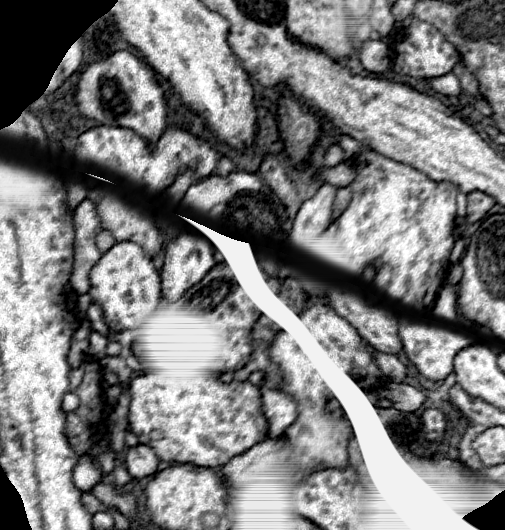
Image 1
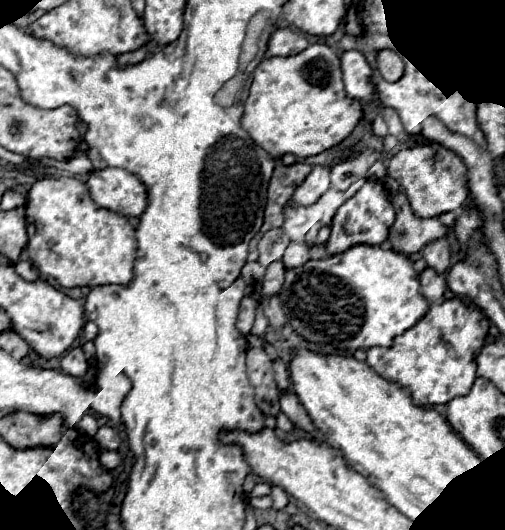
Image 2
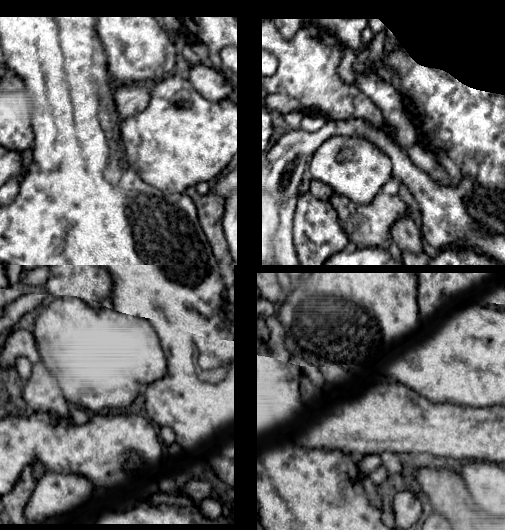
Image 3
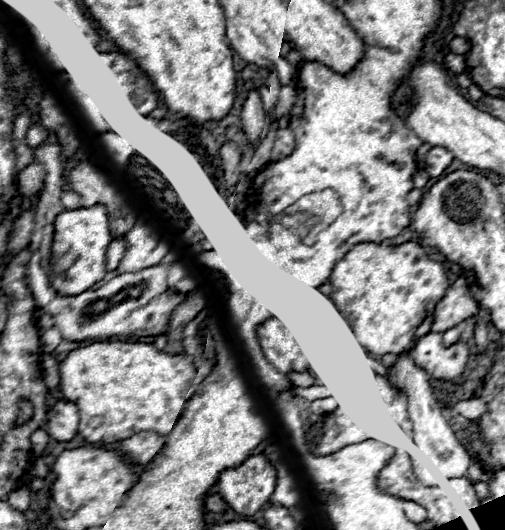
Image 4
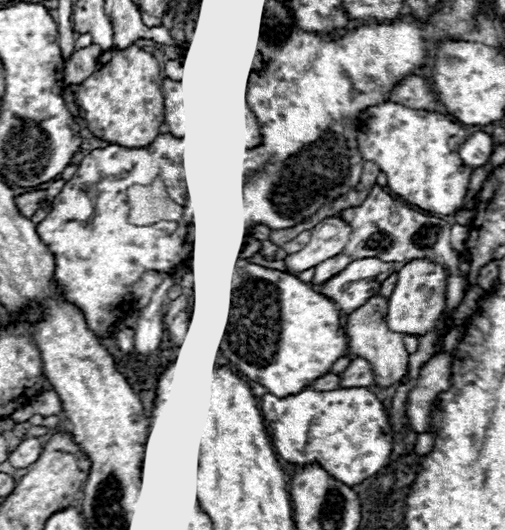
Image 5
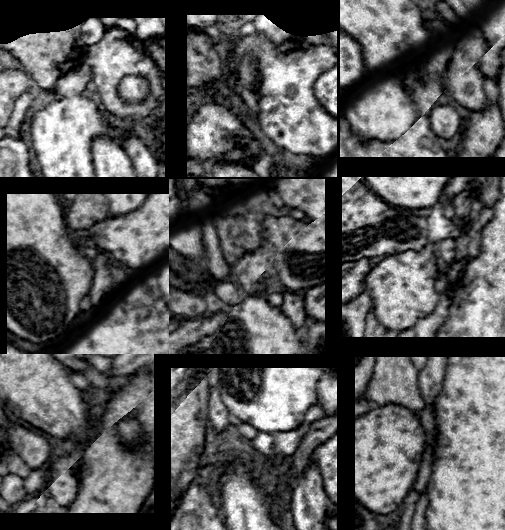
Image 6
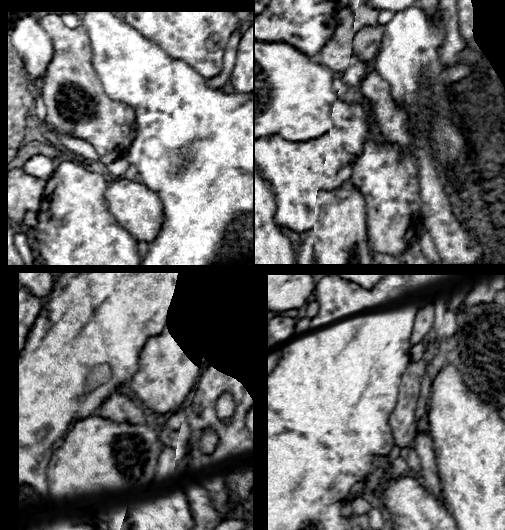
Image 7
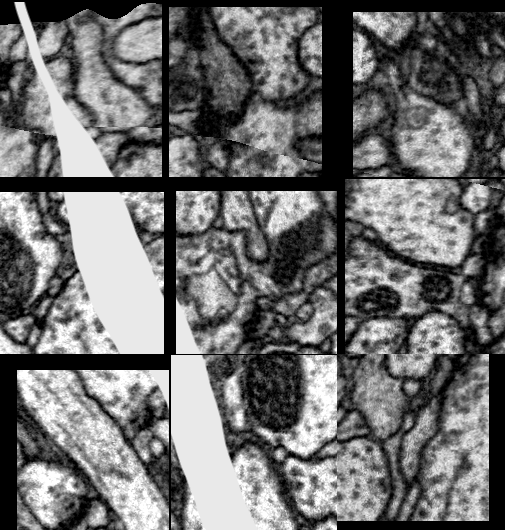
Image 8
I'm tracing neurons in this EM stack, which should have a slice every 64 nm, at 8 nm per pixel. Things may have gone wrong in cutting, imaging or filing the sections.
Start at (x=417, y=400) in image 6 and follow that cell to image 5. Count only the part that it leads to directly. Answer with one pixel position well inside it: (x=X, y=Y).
(x=368, y=338)

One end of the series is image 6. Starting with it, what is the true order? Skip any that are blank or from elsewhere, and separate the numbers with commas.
6, 1, 8, 5, 4, 3, 2, 7

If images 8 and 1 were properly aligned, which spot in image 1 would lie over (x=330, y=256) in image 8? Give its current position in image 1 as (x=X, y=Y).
(x=262, y=339)

